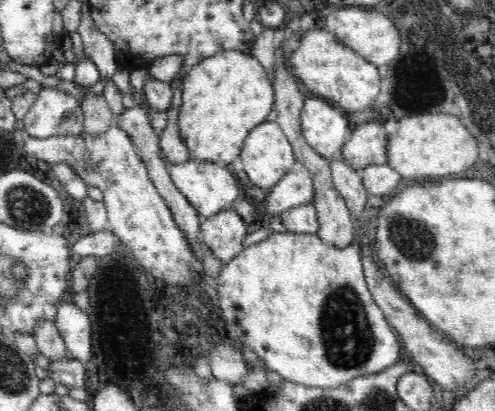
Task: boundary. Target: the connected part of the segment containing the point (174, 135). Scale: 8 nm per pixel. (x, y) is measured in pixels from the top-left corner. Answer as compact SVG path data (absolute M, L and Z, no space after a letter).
M182 105L170 107L167 112L166 126L160 132L161 150L166 154L166 159L174 162L182 162L190 156L190 147L184 139L180 118L182 118Z

